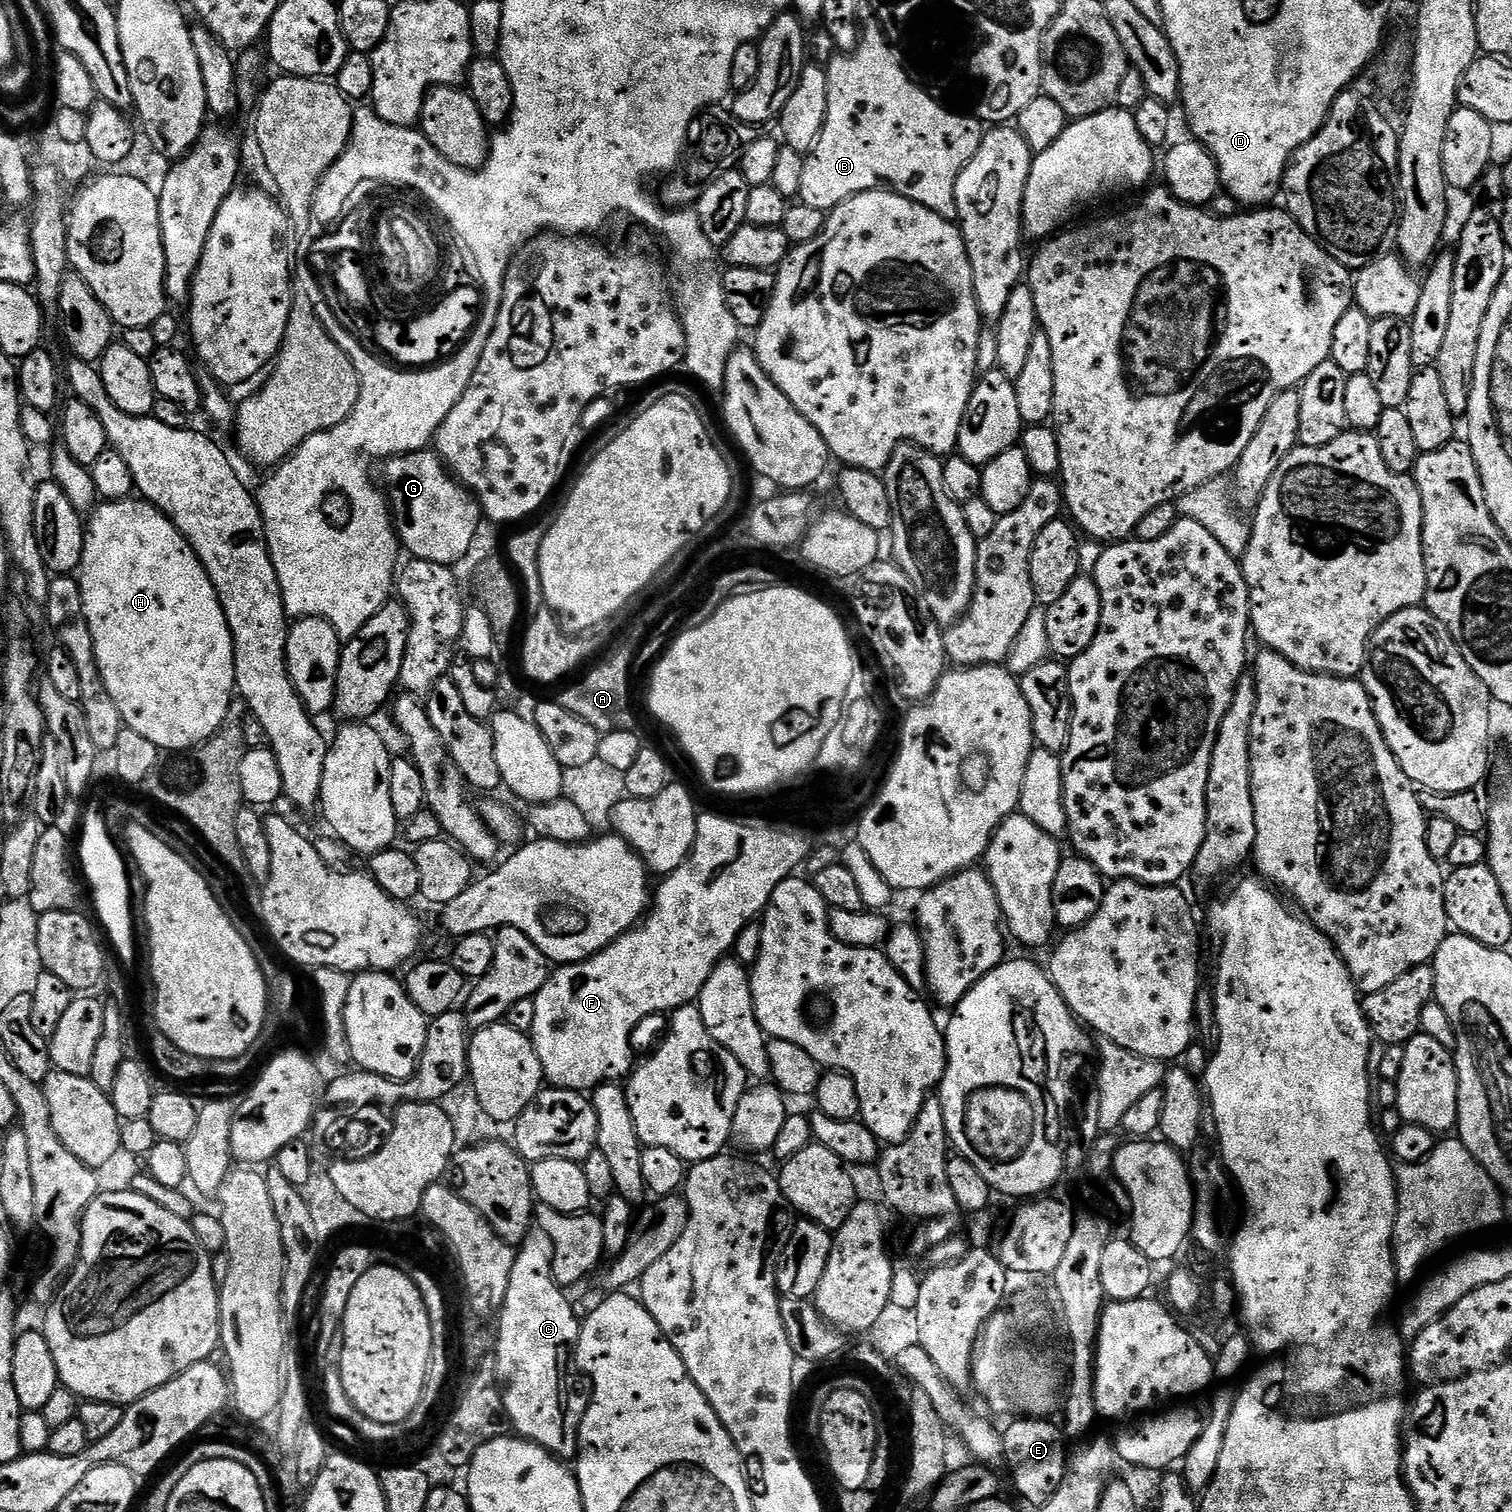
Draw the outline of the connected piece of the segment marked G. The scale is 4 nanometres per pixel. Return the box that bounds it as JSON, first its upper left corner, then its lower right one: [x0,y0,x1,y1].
[382,450,482,566]

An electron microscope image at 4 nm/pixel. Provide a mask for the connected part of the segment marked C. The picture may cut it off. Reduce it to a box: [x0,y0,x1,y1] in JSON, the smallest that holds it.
[494,1226,590,1462]

